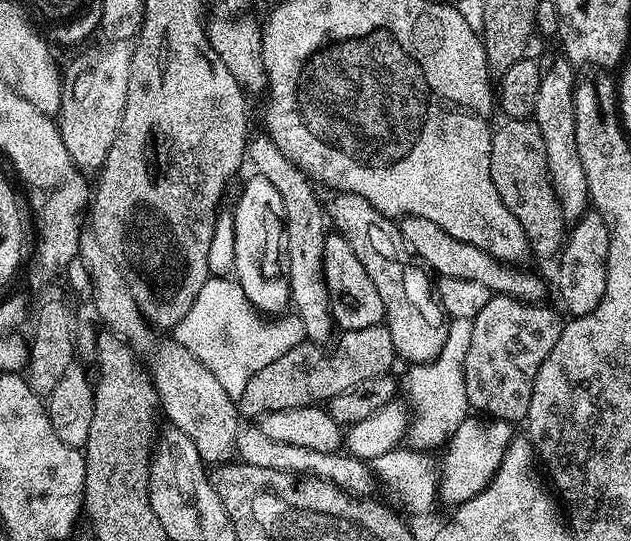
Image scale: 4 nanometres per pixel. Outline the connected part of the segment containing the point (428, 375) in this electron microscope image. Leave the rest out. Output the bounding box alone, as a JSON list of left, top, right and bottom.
[407,319,472,452]

